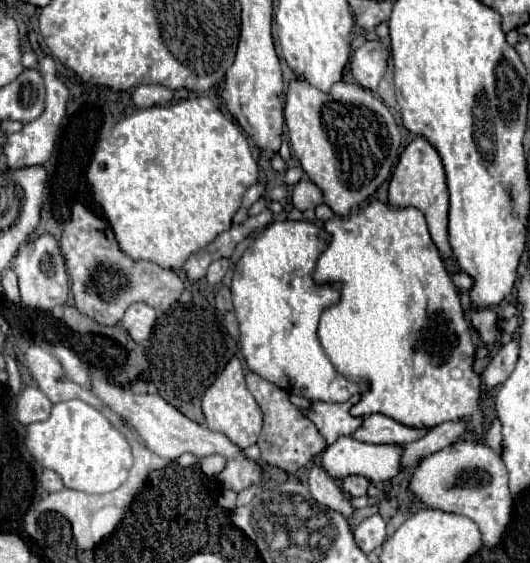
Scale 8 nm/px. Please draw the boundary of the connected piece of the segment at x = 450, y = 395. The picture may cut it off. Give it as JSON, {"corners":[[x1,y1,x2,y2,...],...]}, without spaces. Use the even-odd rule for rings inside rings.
{"corners":[[373,200,369,202,367,206,359,208,359,210,353,210,349,214,349,218,341,218,341,216,333,216,331,220,325,222,325,230,331,234,331,242,327,246,327,250,317,258,317,264,315,264,315,272,313,272,313,278,317,284,335,284,339,282,339,290,341,290,341,300,337,304,337,308,327,308,323,314,321,314,321,320,319,320,319,342,325,350,325,354,329,356,331,364,335,366,335,370,347,378,353,378,355,382,359,384,365,384,367,390,363,392,361,400,351,408,351,414,353,416,365,416,365,414,385,414,389,418,395,418,397,422,403,422,405,426,425,426,425,428,435,428,439,426,441,422,447,422,451,418,471,418,471,430,475,434,481,434,483,432,483,412,481,412,481,406,479,406,479,394,481,394,481,378,473,372,471,364,473,364,473,356,475,356,475,346,473,346,473,340,471,340,471,330,469,330,469,322,465,320,465,314,463,314,463,308,459,304,459,294,451,282,451,276,447,274,445,266,443,266,443,260,439,256,439,250,437,246,433,244,431,236,429,236,429,228,427,228,427,222,425,222,425,216,413,208,413,206,407,206,407,208,393,208,389,204,383,204,379,200],[433,322,437,322,437,330,443,332,445,336,437,336,433,338,433,334,429,334,429,328,433,326]]}

